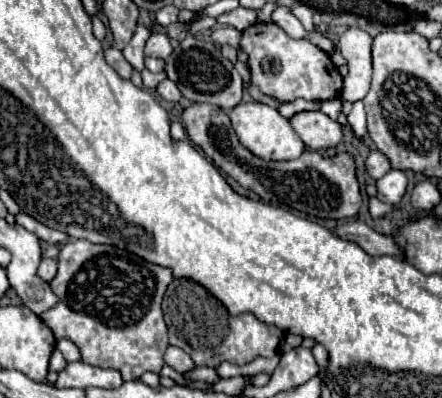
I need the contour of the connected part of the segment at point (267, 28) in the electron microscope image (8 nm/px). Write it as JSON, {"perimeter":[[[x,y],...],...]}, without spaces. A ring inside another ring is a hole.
{"perimeter":[[[272,22],[254,24],[244,30],[240,48],[250,56],[252,84],[256,84],[266,96],[272,96],[280,102],[294,102],[296,98],[322,102],[338,98],[342,92],[342,76],[332,64],[330,56],[306,40],[294,40],[286,36],[284,30]]]}

